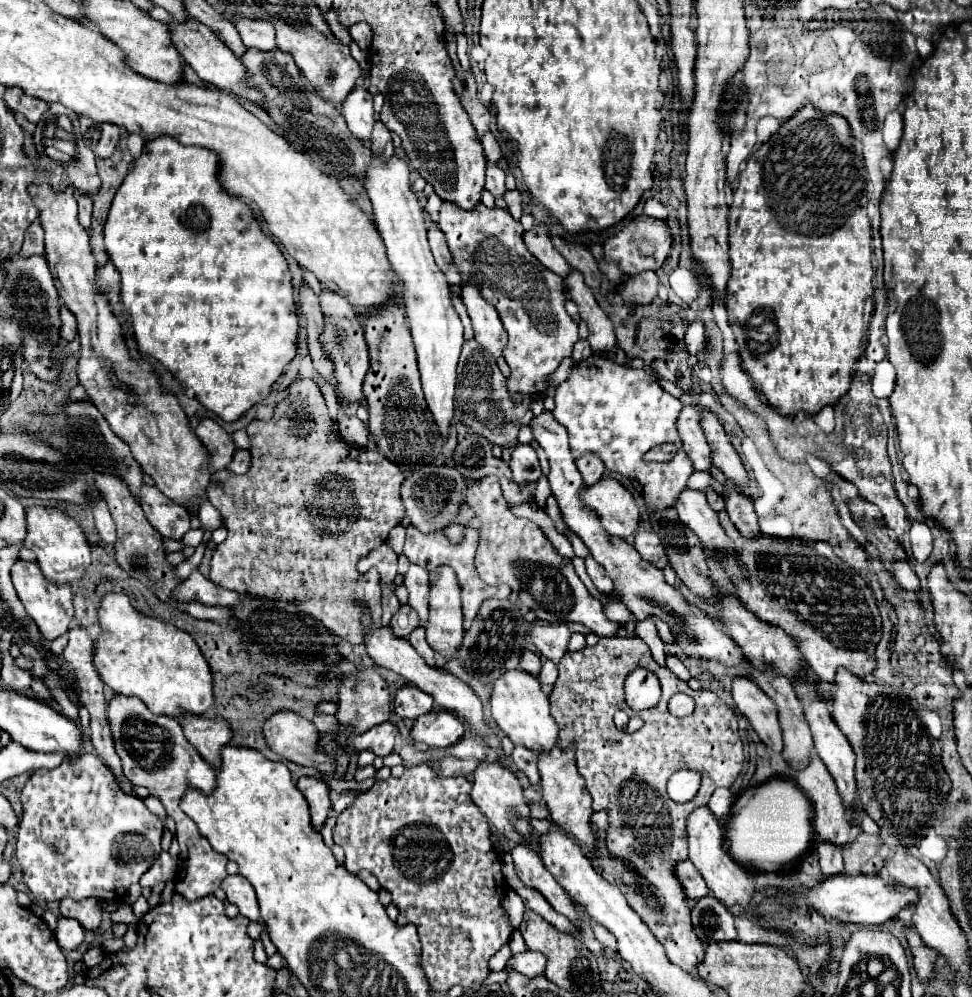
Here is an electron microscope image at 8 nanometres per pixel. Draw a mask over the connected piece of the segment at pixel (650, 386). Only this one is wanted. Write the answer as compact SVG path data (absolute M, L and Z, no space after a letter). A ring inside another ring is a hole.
M592 355L588 361L574 365L554 399L556 407L552 413L556 421L568 429L574 459L586 453L598 455L606 469L630 477L640 487L652 511L662 511L676 503L688 477L694 473L686 451L682 451L682 439L676 429L682 403L666 393L652 375L644 369L620 367L600 355ZM662 443L674 443L678 447L674 459L668 463L644 461L644 453Z

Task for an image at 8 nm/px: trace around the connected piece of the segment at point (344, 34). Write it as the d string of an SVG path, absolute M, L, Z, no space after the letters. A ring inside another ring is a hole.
M330 9L330 13L328 13L328 17L330 17L330 27L332 27L332 33L334 33L335 37L340 40L342 44L349 45L352 40L349 31L344 25L338 25L338 19L336 19L336 15L334 15L332 9Z

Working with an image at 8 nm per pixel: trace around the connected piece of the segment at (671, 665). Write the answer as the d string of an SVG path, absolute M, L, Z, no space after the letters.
M668 655L668 657L666 657L666 667L668 667L678 679L682 679L682 681L688 681L688 679L690 679L690 673L688 673L688 669L682 665L680 659Z

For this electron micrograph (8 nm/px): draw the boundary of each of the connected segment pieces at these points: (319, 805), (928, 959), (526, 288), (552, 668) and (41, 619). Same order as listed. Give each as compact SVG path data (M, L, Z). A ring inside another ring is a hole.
M300 777L296 787L300 793L306 797L310 805L310 817L312 817L312 827L320 829L328 817L330 809L330 799L328 799L328 785L318 779L318 777Z
M906 929L906 937L914 955L914 967L920 979L930 981L934 977L934 961L936 961L936 953L932 949L928 949L922 939L918 937L918 933L914 933L912 929Z
M444 203L440 209L440 229L446 235L462 281L474 279L482 297L500 313L508 335L508 345L504 347L504 359L510 367L508 393L520 397L544 395L548 375L558 369L562 359L572 355L572 347L580 339L578 323L564 309L562 279L544 269L526 249L522 225L504 209L488 209L480 203L474 213L466 213L454 203Z
M544 661L542 671L540 671L538 679L540 679L540 683L550 683L550 685L554 685L554 683L556 683L556 679L558 679L558 667L556 667L554 663Z
M16 561L14 567L12 567L12 583L14 583L14 589L26 609L26 613L32 617L32 621L38 625L38 629L42 629L42 637L46 641L52 641L60 635L64 635L68 629L70 629L70 623L72 623L72 617L74 617L74 607L72 607L72 597L74 597L74 591L70 585L64 585L64 587L58 587L56 583L50 583L42 569L38 567L38 563L30 563L30 561Z

